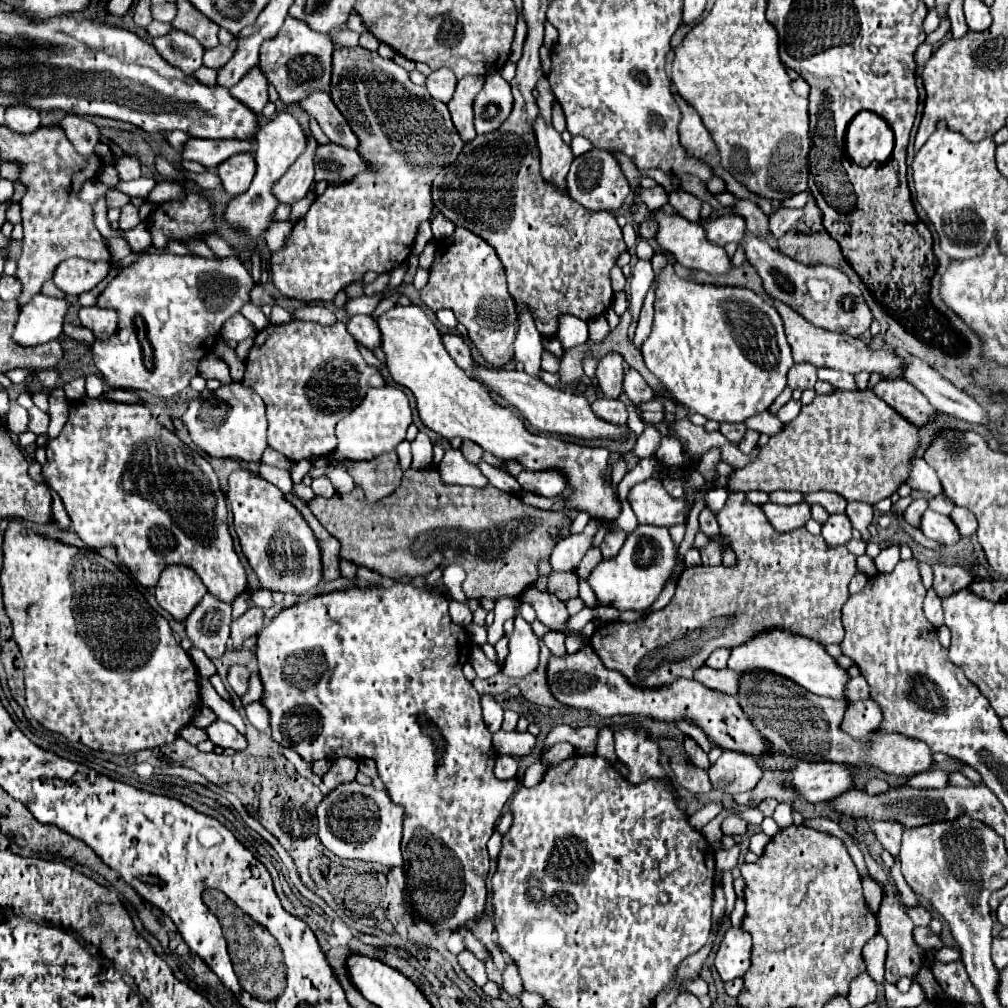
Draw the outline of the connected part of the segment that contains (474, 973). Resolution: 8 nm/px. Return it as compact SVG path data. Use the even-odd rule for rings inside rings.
M468 950L458 954L458 962L464 968L464 972L476 982L476 986L484 986L488 982L488 974L486 974L484 964L474 954L470 954Z

